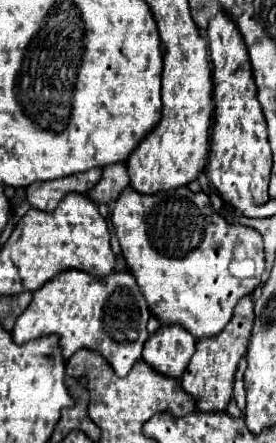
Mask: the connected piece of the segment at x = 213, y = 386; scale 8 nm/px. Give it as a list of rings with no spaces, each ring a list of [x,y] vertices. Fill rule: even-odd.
[[[252,297],[240,299],[240,303],[234,309],[234,317],[230,323],[214,337],[200,339],[196,343],[196,353],[190,359],[188,369],[184,371],[180,385],[182,389],[194,399],[196,411],[202,413],[220,413],[226,411],[230,399],[232,399],[232,383],[234,383],[234,371],[238,367],[238,359],[246,353],[250,333],[252,333],[252,323],[254,323],[254,311],[252,311]]]

